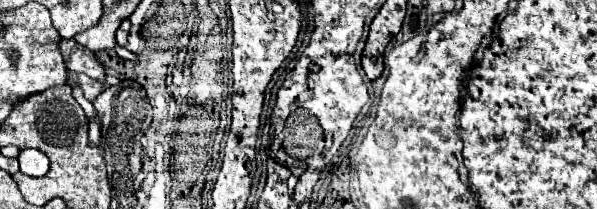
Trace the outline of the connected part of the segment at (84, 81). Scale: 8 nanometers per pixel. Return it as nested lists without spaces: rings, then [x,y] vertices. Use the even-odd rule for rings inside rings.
[[[67,72],[67,84],[79,84],[81,88],[83,88],[83,92],[85,92],[85,98],[89,100],[89,102],[93,102],[107,86],[105,86],[105,82],[101,82],[101,80],[93,80],[93,78],[89,78],[89,76],[85,76],[85,74],[75,74],[75,72]]]

